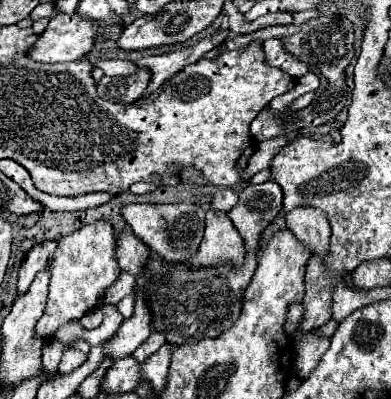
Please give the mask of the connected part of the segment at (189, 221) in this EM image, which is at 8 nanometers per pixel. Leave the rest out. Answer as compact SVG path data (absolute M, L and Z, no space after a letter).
M130 204L124 206L124 220L146 246L168 262L184 262L194 256L204 232L204 208L200 204Z

